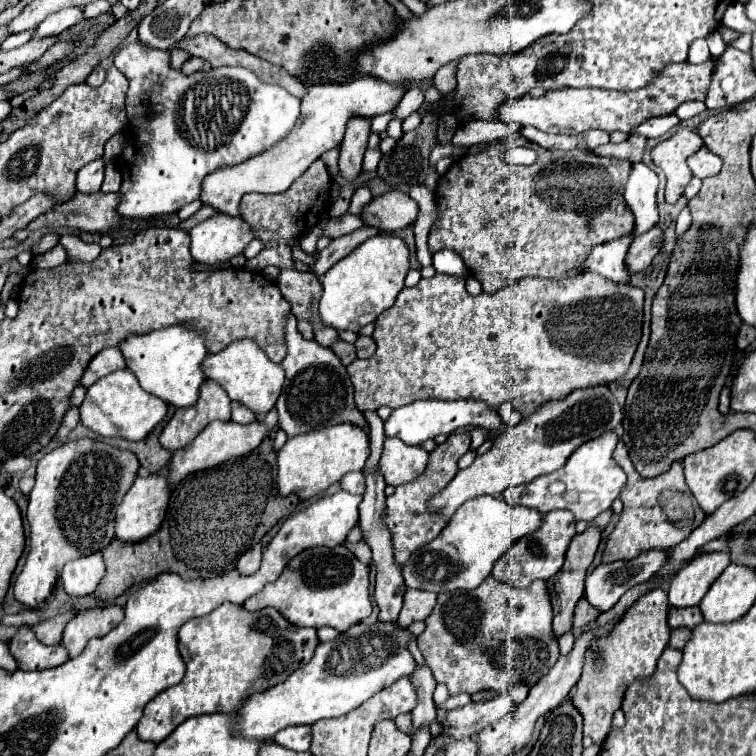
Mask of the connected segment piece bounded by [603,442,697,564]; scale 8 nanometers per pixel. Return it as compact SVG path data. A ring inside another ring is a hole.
M619 442L615 448L615 460L627 474L627 484L619 498L623 500L623 512L615 526L615 530L609 534L603 550L603 564L611 564L615 560L631 560L641 550L647 548L669 548L685 540L695 528L695 502L693 496L685 484L683 478L683 466L681 462L675 462L665 474L651 480L641 480L641 476L635 474L635 468L631 466L631 460L627 458L625 446Z

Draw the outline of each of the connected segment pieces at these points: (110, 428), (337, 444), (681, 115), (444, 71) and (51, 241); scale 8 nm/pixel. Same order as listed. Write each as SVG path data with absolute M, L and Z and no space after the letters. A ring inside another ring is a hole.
M115 370L109 376L99 378L87 388L85 400L79 406L81 424L101 436L119 436L127 440L143 440L167 414L167 404L157 396L145 392L131 370Z
M355 424L327 426L315 432L305 432L303 436L289 438L277 454L279 494L289 496L291 492L295 492L301 500L309 500L315 494L325 492L333 482L339 482L341 476L345 476L347 472L363 470L367 458L369 458L369 434Z
M688 101L681 104L675 111L674 114L680 119L691 118L706 110L704 102L701 101Z
M457 62L445 64L433 78L433 86L443 94L449 96L455 90L455 72L457 72Z
M47 234L47 236L45 236L45 238L43 238L43 240L39 242L39 244L37 244L37 246L34 246L32 248L32 253L43 254L45 250L49 250L49 248L53 248L53 246L55 246L57 242L59 242L59 238L57 238L55 234Z

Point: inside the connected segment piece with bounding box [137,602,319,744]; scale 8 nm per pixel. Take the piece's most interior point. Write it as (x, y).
(231, 653)

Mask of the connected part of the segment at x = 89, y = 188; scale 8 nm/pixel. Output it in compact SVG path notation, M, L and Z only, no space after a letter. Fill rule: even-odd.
M103 158L85 164L77 172L77 190L85 192L85 194L99 192L101 184L103 184L103 174L105 174L105 160Z

